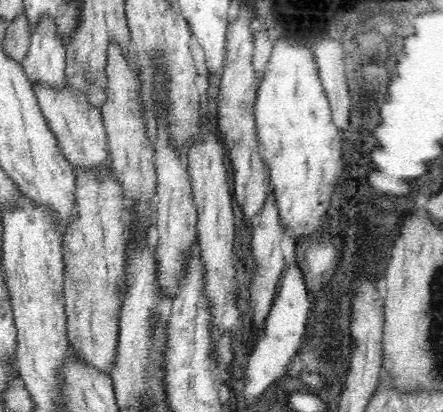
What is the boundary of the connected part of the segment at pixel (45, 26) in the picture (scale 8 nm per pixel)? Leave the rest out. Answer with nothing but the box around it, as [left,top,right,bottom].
[22,18,67,90]

